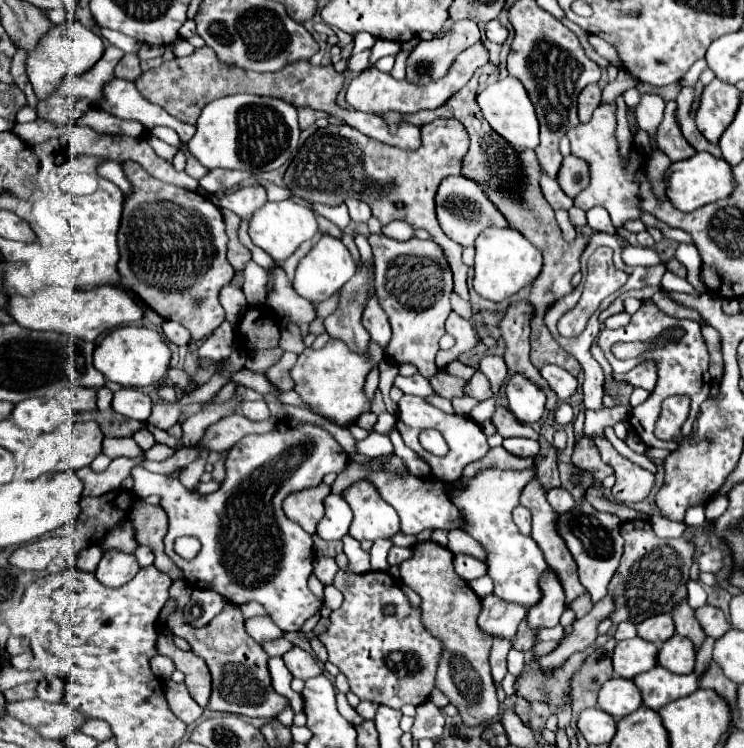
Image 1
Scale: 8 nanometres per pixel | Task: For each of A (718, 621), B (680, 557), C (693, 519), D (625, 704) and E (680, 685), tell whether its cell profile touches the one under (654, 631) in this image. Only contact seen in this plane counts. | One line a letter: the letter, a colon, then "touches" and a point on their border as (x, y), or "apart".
A: apart
B: touches (653, 616)
C: apart
D: apart
E: apart

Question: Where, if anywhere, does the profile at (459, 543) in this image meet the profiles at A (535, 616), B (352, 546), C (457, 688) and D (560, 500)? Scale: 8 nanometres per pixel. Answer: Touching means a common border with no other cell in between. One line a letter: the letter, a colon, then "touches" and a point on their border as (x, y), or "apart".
A: apart
B: apart
C: touches (449, 550)
D: apart

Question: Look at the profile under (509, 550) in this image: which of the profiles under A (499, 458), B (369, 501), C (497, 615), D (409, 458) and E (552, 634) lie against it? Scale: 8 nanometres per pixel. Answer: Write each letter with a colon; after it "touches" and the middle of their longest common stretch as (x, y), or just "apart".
A: touches (501, 469)
B: touches (385, 501)
C: touches (509, 601)
D: touches (419, 476)
E: apart

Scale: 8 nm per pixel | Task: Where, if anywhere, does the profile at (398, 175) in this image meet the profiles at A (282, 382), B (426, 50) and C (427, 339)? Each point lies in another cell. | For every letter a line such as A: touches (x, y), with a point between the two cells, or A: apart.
A: apart
B: apart
C: touches (446, 259)

